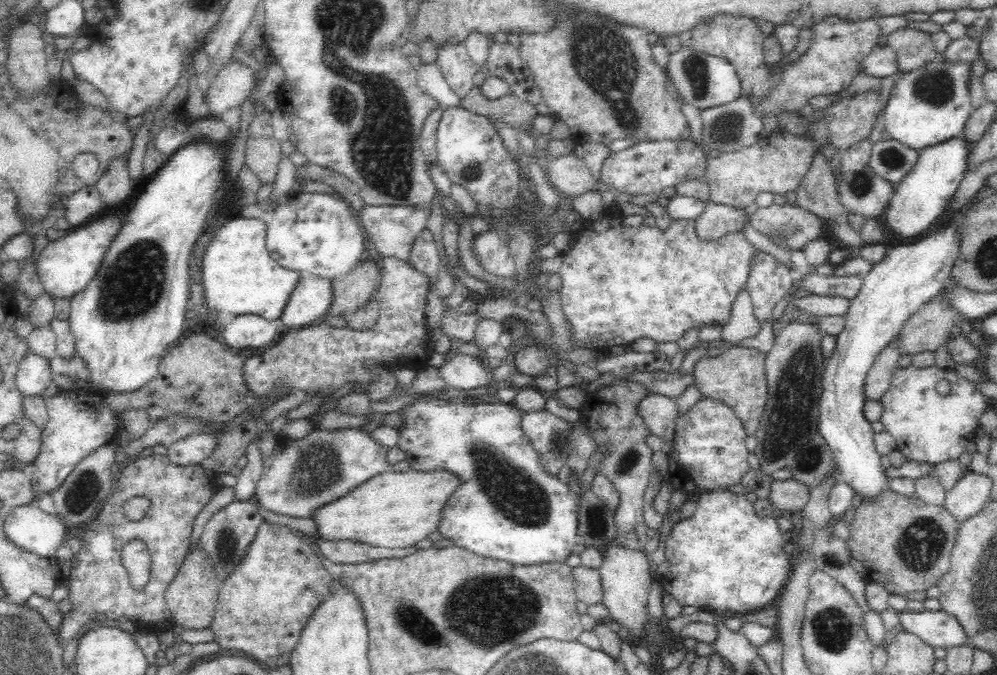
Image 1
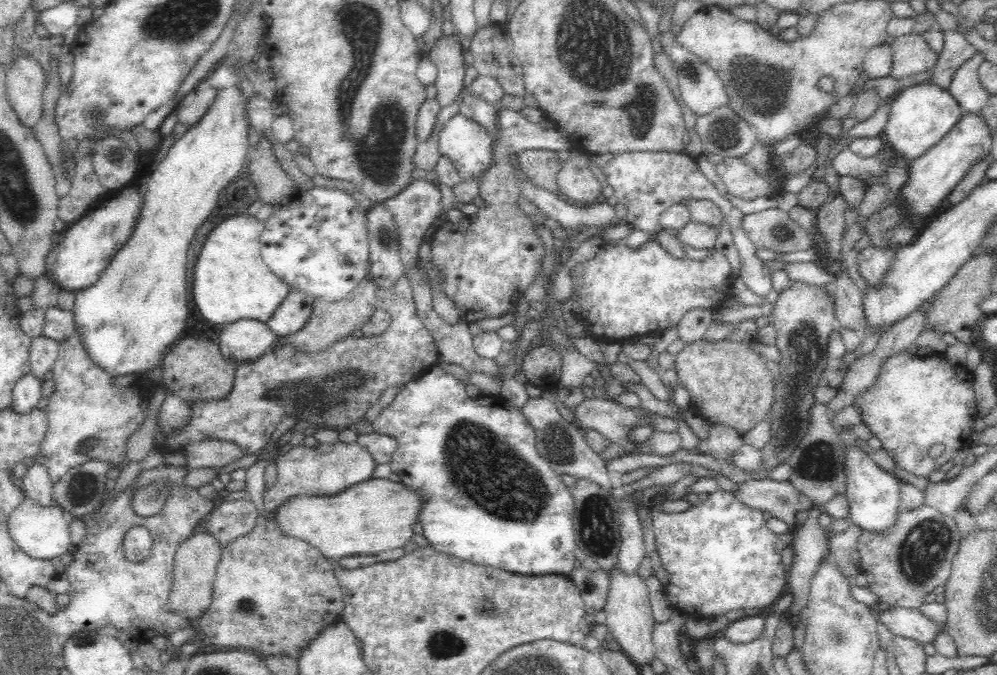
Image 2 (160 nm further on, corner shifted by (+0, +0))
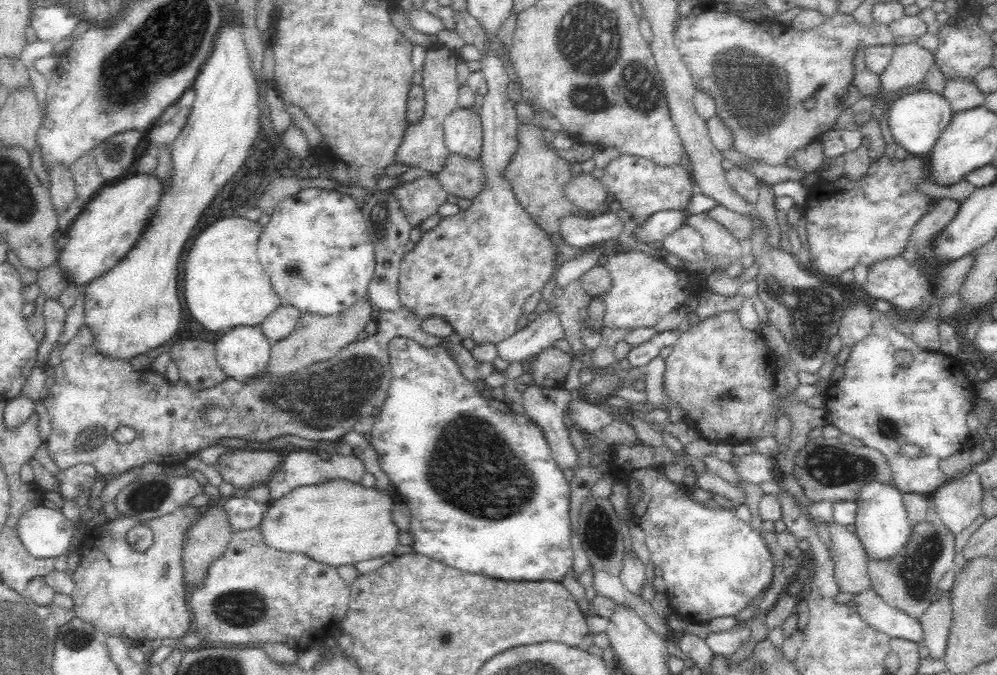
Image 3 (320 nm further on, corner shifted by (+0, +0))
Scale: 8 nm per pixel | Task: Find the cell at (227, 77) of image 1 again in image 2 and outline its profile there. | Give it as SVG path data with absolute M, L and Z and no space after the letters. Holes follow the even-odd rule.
M207 85L202 91L192 90L183 96L174 108L178 123L190 126L198 122L202 114L208 110L210 102L214 102L214 98L216 98L216 89L212 86L207 88Z

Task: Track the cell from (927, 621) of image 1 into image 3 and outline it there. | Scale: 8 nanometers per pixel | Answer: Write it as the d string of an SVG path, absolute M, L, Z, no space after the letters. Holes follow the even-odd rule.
M873 588L853 595L852 600L856 604L858 615L874 630L892 638L922 643L922 625L906 613L886 604Z

